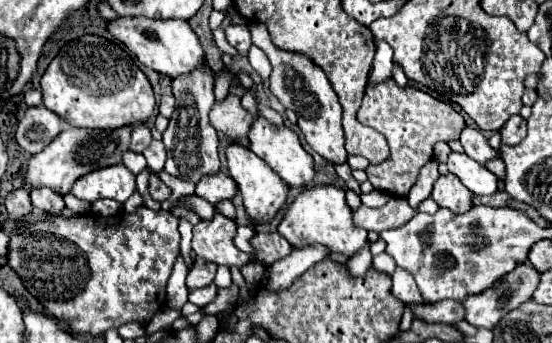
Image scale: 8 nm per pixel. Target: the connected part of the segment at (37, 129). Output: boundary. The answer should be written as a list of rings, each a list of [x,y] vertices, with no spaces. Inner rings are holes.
[[[44,106],[28,108],[24,118],[16,126],[16,142],[28,154],[36,154],[60,134],[62,126],[64,126],[62,118],[50,112],[48,108]]]

